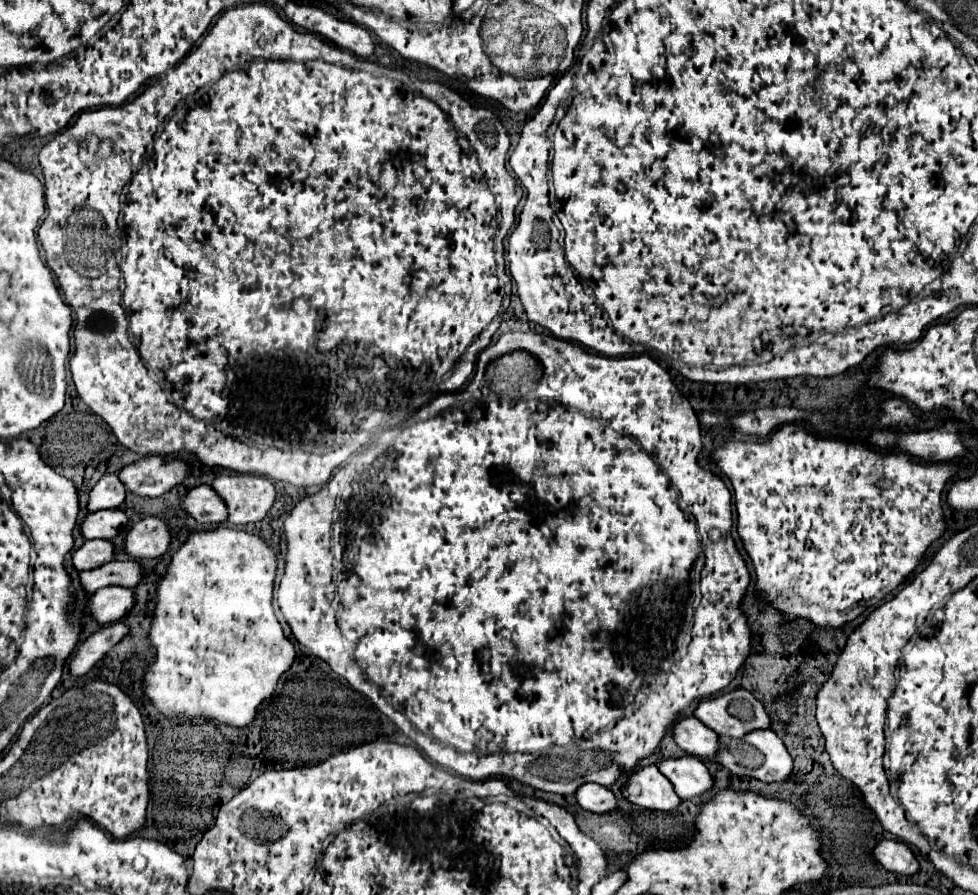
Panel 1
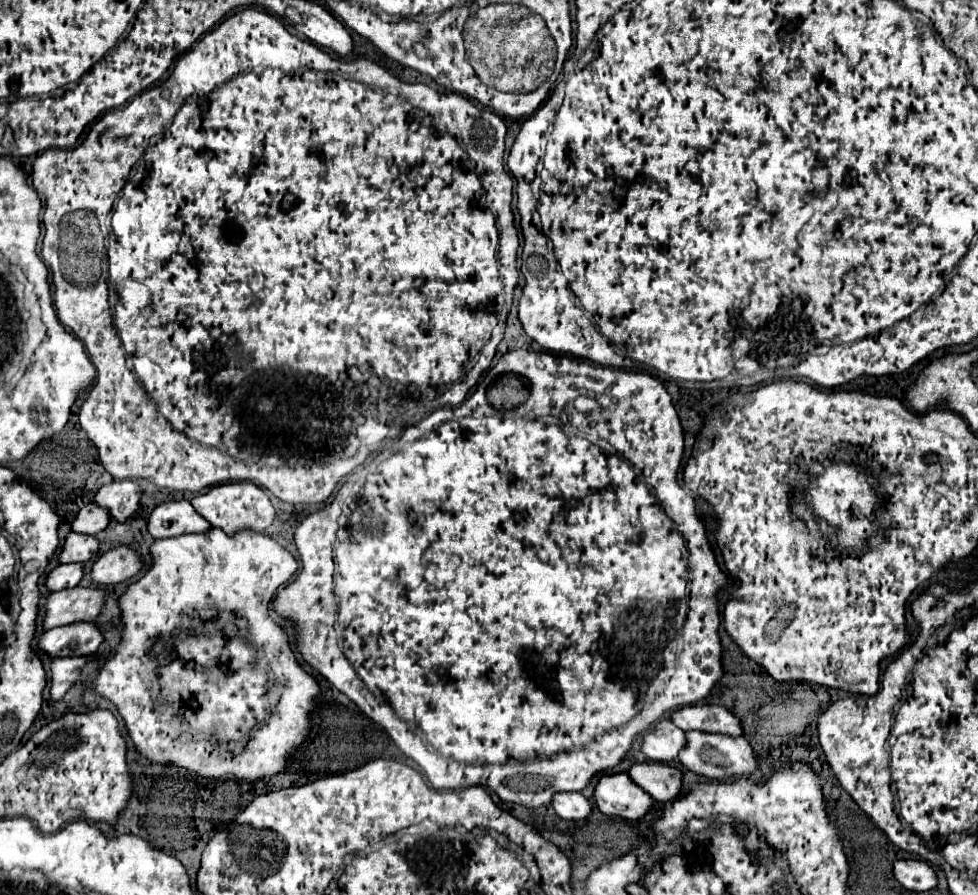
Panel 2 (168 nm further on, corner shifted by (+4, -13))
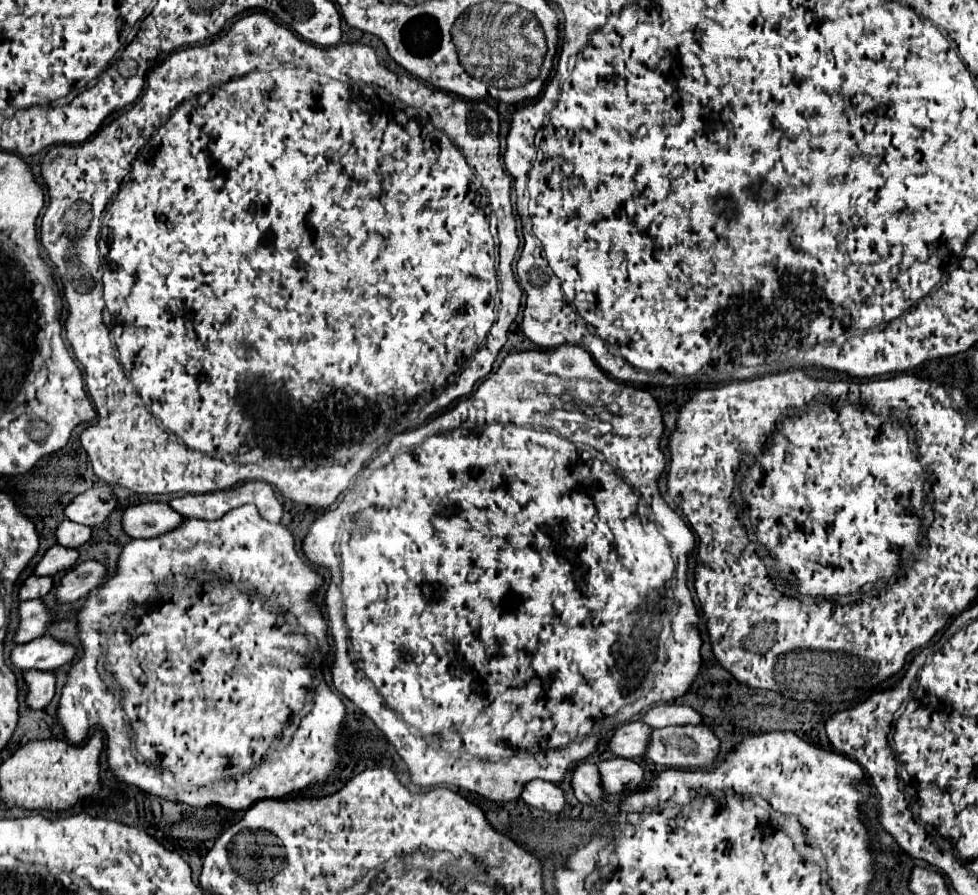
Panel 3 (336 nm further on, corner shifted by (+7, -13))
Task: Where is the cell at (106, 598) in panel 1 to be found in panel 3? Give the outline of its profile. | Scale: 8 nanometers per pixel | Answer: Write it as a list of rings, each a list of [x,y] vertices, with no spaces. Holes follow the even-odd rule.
[[[39,637],[35,641],[17,645],[11,651],[11,665],[15,665],[21,671],[29,669],[57,669],[65,663],[69,663],[75,657],[75,649],[69,645],[61,645],[53,637]]]

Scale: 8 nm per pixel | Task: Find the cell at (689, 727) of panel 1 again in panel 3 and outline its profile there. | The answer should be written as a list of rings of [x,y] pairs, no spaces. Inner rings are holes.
[[[629,721],[615,729],[613,737],[609,739],[609,751],[617,757],[635,759],[643,755],[643,749],[647,747],[647,737],[651,733],[649,725],[643,725],[641,721]]]

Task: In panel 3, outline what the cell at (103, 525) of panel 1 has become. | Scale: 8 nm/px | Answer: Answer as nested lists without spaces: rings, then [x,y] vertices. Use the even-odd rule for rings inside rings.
[[[53,545],[45,551],[45,555],[41,557],[41,561],[35,565],[33,573],[41,575],[41,577],[55,577],[63,571],[67,571],[69,567],[73,567],[77,561],[77,551],[73,549],[63,549],[61,545]]]

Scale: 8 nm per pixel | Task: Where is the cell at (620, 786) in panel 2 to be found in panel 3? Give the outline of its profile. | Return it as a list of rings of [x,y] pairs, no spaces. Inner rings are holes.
[[[579,763],[571,773],[571,787],[575,797],[585,805],[599,805],[605,797],[599,789],[599,773],[593,763]]]

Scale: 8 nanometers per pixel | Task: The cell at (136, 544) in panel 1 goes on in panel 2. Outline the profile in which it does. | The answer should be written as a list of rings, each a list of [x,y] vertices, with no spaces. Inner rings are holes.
[[[120,545],[118,549],[106,551],[92,567],[92,579],[98,585],[110,585],[126,581],[140,573],[142,555],[130,549],[128,545]]]

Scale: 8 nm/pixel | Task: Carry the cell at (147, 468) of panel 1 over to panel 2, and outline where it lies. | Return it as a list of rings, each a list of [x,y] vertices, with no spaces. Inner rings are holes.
[[[126,479],[100,487],[94,501],[102,507],[108,507],[112,517],[124,521],[140,509],[140,497],[142,493],[138,491],[138,487],[130,479]]]

